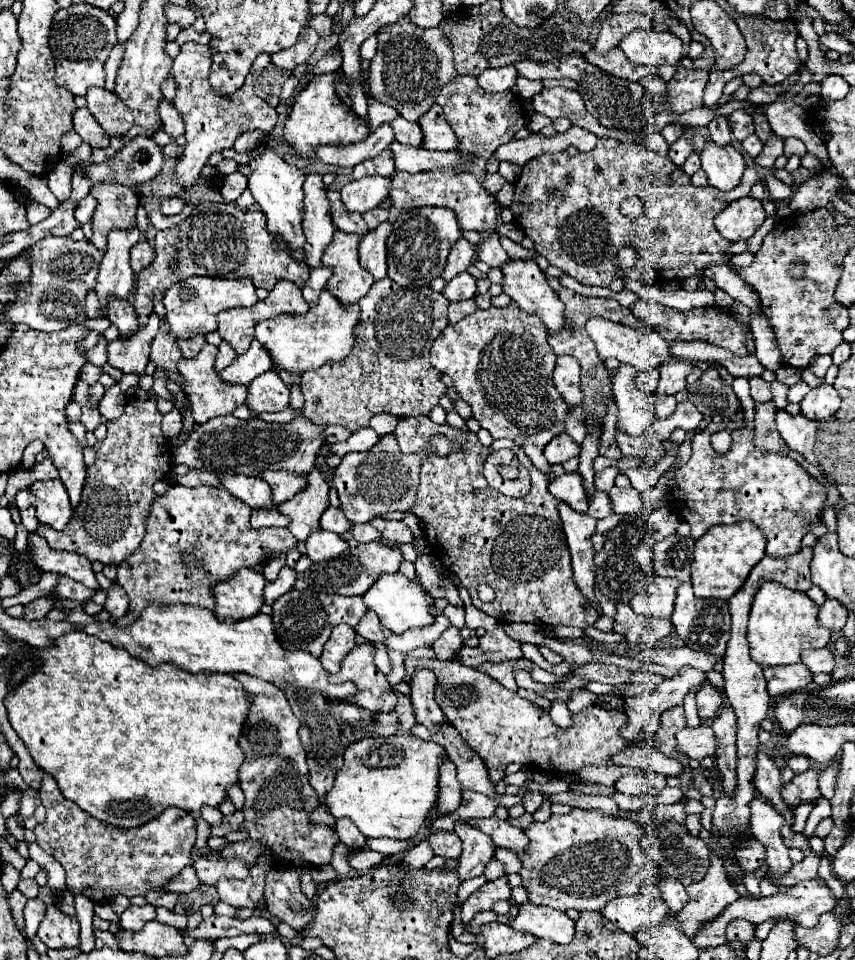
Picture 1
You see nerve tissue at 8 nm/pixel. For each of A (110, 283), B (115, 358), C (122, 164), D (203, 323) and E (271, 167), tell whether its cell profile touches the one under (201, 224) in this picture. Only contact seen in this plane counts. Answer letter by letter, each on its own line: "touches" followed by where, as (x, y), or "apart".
A: touches (130, 262)
B: touches (145, 321)
C: apart
D: touches (213, 276)
E: touches (281, 238)

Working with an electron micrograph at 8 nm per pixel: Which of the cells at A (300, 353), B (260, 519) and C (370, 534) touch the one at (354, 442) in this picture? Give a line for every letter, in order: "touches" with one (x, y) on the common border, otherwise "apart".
A: apart
B: apart
C: apart

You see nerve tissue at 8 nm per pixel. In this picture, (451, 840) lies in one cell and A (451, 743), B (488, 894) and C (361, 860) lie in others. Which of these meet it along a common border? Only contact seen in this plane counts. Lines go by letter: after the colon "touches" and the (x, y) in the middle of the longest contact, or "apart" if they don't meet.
A: apart
B: apart
C: apart

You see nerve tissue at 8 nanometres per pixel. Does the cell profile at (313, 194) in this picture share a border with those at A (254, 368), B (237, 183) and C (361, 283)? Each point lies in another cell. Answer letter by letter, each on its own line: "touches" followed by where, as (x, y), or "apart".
A: apart
B: apart
C: touches (326, 247)

